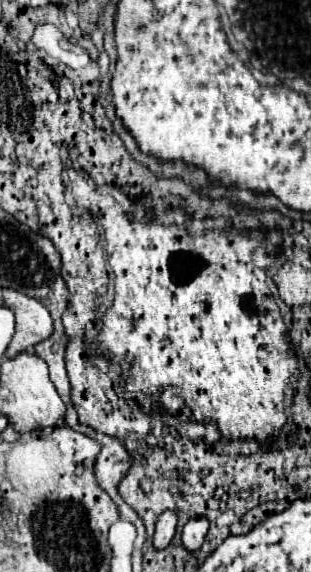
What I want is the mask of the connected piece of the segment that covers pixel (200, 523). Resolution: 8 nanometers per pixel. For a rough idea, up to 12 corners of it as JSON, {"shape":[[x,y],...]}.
{"shape":[[191,518],[183,528],[183,546],[189,552],[201,548],[209,522]]}

